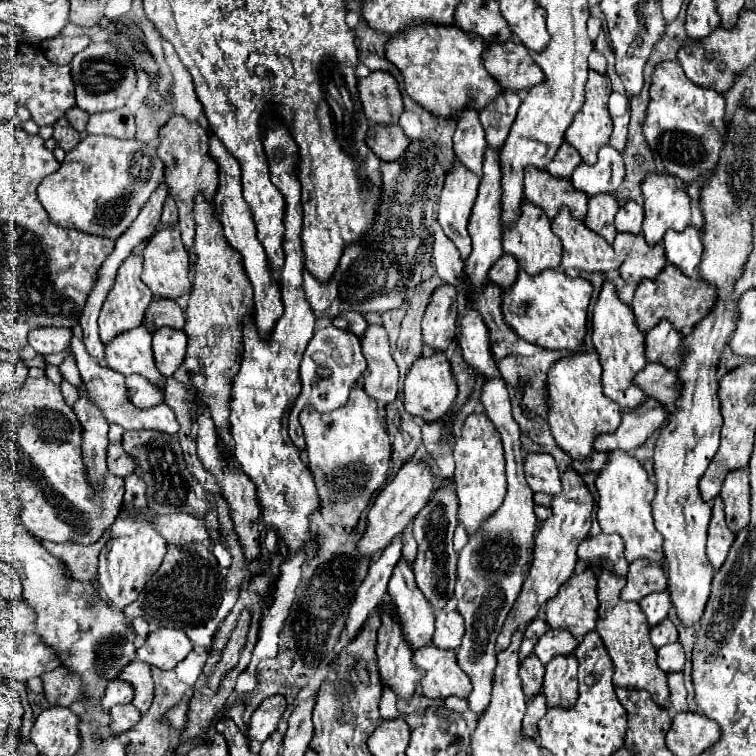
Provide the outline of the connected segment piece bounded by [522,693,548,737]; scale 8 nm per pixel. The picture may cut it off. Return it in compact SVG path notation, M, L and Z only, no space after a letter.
M538 693L536 697L532 697L532 699L528 701L526 715L524 715L524 721L522 721L522 731L524 731L524 735L528 735L528 737L536 737L536 735L538 735L536 725L538 725L538 721L544 717L546 711L548 711L548 707L546 707L546 699L544 699L542 693Z

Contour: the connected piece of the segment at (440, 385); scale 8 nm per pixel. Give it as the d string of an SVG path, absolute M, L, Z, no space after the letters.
M434 351L430 357L418 357L414 361L414 365L408 371L408 377L404 381L404 397L402 397L404 409L410 415L422 415L424 421L436 421L452 409L456 397L458 397L458 389L456 389L454 377L452 377L452 365L444 353Z

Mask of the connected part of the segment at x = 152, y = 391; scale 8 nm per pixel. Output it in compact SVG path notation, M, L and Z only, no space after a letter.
M128 375L126 385L128 385L128 399L140 409L148 409L164 403L164 389L152 387L152 381L148 381L146 377Z

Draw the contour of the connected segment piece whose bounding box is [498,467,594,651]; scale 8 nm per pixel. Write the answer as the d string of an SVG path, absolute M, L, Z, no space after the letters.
M568 467L562 473L562 491L558 495L554 495L552 511L554 511L552 517L548 517L542 523L540 533L536 537L530 573L522 585L522 593L516 599L516 605L512 607L512 613L508 613L508 621L504 621L504 629L500 631L500 637L498 637L498 651L502 651L504 647L510 645L512 633L520 625L526 625L528 621L532 621L540 613L542 605L546 605L546 601L552 599L556 595L556 591L560 589L560 585L564 585L570 579L570 575L574 573L574 565L578 561L576 549L584 541L584 537L588 537L590 527L592 527L594 495L586 487L582 475L578 471L574 471L572 467Z

